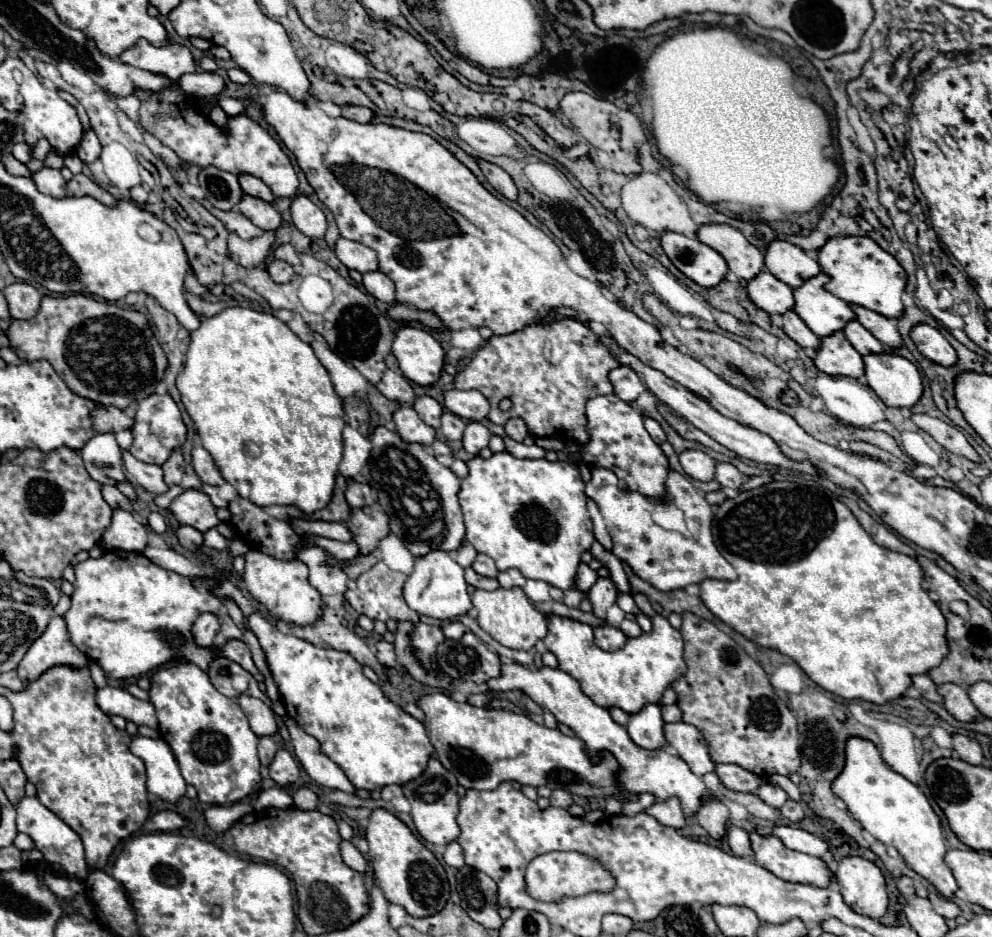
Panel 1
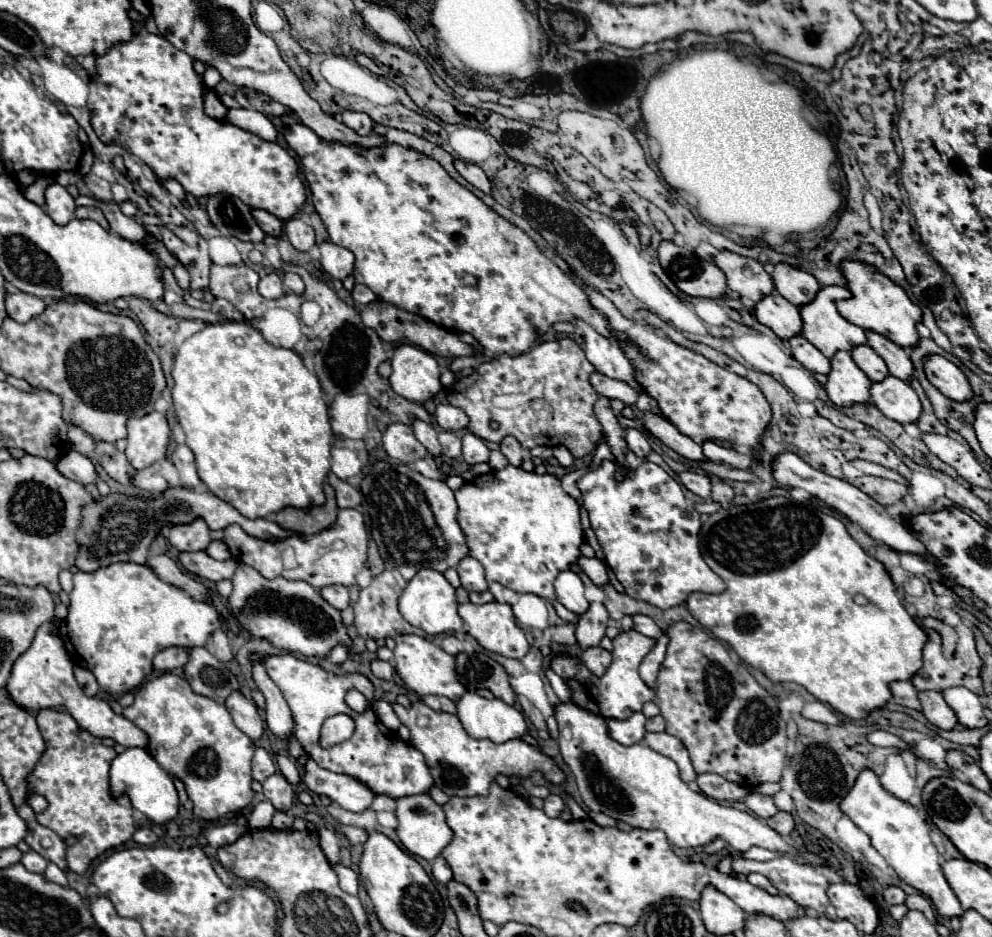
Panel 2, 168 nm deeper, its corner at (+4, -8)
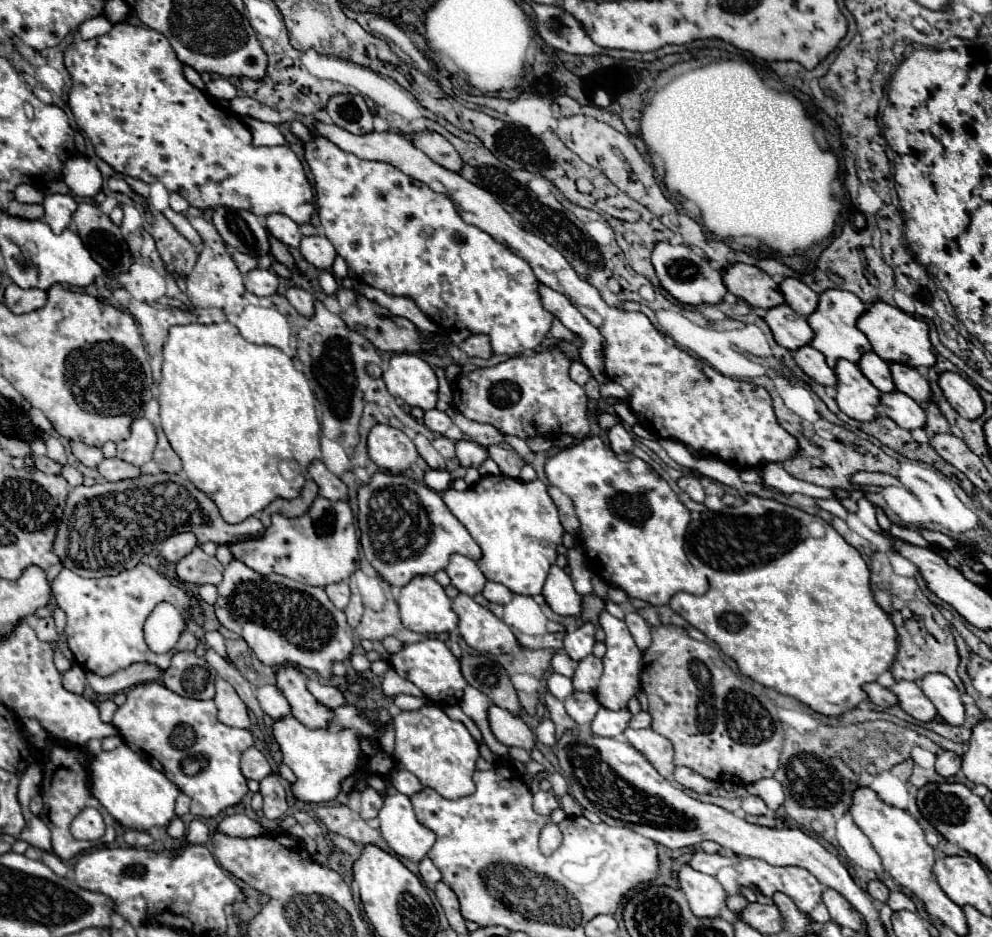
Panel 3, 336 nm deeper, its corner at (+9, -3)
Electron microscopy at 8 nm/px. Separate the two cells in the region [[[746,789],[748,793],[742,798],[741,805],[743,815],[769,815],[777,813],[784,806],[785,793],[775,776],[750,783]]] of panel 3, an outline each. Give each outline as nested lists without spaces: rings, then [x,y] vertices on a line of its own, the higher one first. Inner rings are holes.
[[[766,777],[759,779],[755,783],[750,783],[746,786],[748,794],[761,797],[772,813],[777,813],[780,808],[783,808],[785,802],[785,793],[781,782],[774,777]]]
[[[748,793],[742,798],[741,813],[743,815],[749,814],[755,816],[772,814],[771,809],[767,807],[761,797]]]

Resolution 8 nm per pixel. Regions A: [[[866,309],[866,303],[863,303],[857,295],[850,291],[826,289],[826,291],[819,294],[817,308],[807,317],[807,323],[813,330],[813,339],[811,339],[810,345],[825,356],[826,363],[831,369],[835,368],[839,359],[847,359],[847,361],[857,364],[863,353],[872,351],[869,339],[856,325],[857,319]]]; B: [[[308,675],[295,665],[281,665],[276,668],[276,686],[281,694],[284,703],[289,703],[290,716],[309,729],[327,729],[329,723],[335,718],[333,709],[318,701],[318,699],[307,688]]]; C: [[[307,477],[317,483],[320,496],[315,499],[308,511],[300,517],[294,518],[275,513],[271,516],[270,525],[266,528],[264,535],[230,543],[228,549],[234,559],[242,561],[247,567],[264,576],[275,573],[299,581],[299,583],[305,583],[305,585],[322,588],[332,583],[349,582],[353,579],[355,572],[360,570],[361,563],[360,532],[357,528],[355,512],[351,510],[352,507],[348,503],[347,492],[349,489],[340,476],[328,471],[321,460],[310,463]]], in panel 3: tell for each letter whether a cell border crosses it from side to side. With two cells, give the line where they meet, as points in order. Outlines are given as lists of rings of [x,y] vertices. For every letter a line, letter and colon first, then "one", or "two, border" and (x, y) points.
A: one
B: one
C: two, border (320, 496), (332, 501), (347, 500)

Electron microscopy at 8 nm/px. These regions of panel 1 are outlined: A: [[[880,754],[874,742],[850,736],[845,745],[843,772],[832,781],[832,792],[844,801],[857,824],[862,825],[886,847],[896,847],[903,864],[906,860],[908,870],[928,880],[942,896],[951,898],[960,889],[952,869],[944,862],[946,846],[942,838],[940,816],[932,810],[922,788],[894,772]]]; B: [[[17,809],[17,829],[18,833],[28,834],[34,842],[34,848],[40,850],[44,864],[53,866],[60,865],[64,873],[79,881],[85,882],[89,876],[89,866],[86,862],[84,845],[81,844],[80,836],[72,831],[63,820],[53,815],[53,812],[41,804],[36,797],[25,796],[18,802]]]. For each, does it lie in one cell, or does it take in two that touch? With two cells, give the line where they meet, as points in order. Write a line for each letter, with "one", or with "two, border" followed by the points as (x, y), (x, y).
A: one
B: one

